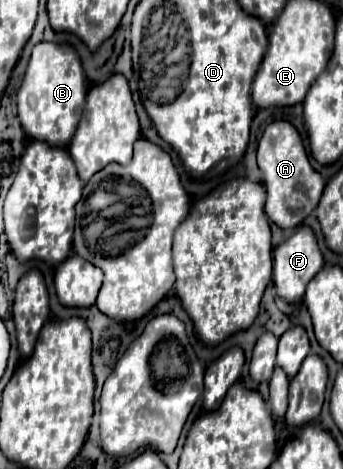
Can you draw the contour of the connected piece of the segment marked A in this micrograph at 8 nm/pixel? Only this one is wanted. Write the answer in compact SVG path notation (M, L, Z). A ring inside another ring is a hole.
M275 121L275 123L267 125L267 129L261 137L259 149L257 149L257 163L259 163L259 169L263 173L263 185L269 191L267 203L265 203L267 217L281 229L299 227L311 215L311 211L317 207L321 191L325 187L325 181L319 173L315 173L311 169L309 157L303 149L303 141L301 141L297 129L287 121ZM295 191L303 191L307 197L305 207L301 207L301 209L289 209L287 207L289 197L293 197Z

